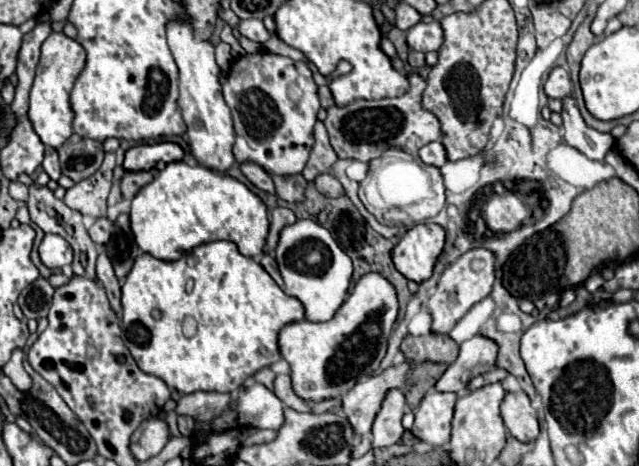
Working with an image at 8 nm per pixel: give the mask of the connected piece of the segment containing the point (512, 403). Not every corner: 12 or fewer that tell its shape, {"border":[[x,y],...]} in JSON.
{"border":[[524,391],[506,393],[500,415],[518,441],[540,433]]}

